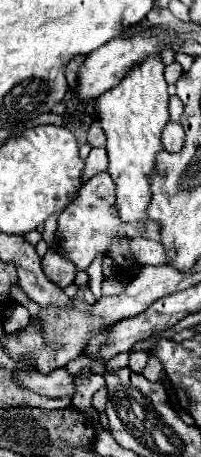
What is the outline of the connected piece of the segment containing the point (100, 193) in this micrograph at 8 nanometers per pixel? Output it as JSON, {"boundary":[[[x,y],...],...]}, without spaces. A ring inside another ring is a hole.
{"boundary":[[[106,171],[96,173],[82,185],[78,199],[74,203],[70,203],[64,213],[60,213],[58,231],[56,231],[56,239],[54,239],[54,251],[60,253],[62,257],[68,257],[82,271],[82,269],[88,269],[88,265],[96,257],[106,255],[108,247],[112,243],[116,243],[116,239],[145,237],[161,241],[158,223],[149,219],[145,222],[138,222],[137,234],[135,234],[134,225],[120,221],[118,215],[114,213],[114,207],[116,207],[116,185],[112,183],[112,177]]]}

